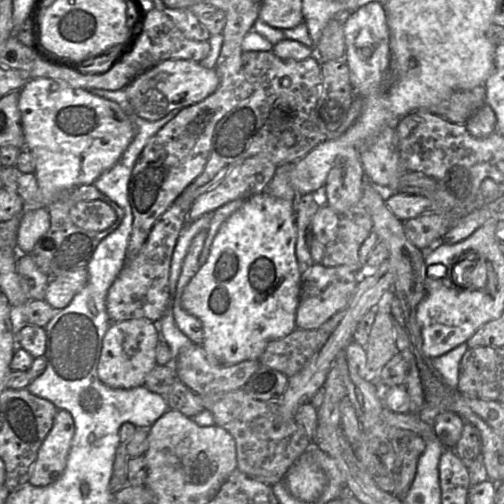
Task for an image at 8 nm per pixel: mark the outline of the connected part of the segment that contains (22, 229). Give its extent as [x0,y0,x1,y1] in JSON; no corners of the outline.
[17,207,50,254]

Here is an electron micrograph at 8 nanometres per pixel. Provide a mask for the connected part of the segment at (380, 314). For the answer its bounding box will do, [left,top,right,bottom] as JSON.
[365,291,397,371]

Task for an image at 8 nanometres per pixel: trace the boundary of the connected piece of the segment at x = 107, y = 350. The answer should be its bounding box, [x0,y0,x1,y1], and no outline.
[97,318,158,389]

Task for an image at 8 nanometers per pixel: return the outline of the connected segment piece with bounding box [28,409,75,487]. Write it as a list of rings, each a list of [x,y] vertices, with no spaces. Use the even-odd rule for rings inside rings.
[[[58,410],[53,426],[38,451],[28,483],[47,486],[60,478],[67,464],[74,433],[72,415],[67,410]]]

